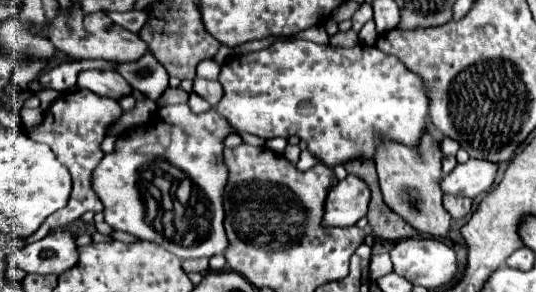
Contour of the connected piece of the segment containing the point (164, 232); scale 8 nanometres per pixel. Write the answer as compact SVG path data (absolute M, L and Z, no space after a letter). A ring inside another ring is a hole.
M181 104L181 106L165 106L165 108L157 110L153 122L151 122L149 126L139 128L139 130L129 132L129 134L125 134L123 138L119 138L119 140L117 140L117 148L115 148L115 152L113 152L113 154L107 154L107 156L101 160L101 164L95 168L95 172L93 172L93 188L95 188L95 192L99 194L99 198L101 198L103 206L105 206L105 210L103 210L103 214L105 214L105 222L107 222L113 230L123 230L123 232L127 232L127 234L131 234L131 236L135 236L135 238L149 240L149 242L157 242L157 244L165 246L165 250L169 250L171 254L177 254L177 258L181 258L181 260L187 260L187 258L203 258L203 256L205 256L205 258L211 258L211 256L215 256L215 254L223 254L223 252L225 252L225 246L227 246L229 242L227 242L227 238L225 238L225 230L223 230L223 216L225 216L225 212L223 212L223 202L221 202L221 190L225 188L225 164L221 162L221 150L223 150L223 138L233 133L236 133L236 130L229 126L229 122L227 122L221 114L217 114L215 108L211 108L211 110L205 112L205 114L193 114L193 112L189 110L187 104ZM157 160L165 160L165 162L169 162L171 166L175 166L175 168L179 168L181 172L185 172L185 176L191 180L191 198L187 200L187 204L185 204L185 206L175 206L173 212L169 212L169 214L173 214L173 222L171 222L171 216L169 216L169 214L163 216L163 214L159 212L159 204L155 204L155 200L151 200L151 198L147 196L149 190L143 188L143 172L145 172L147 166L155 164Z

